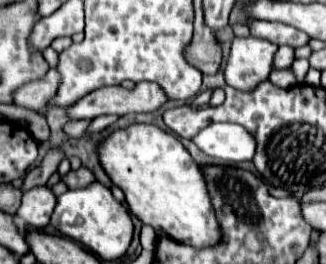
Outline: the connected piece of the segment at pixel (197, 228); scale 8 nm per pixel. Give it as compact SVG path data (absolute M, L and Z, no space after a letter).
M133 124L125 130L113 132L105 142L101 142L99 160L113 184L123 190L129 210L139 218L141 224L151 226L157 236L167 236L175 242L183 242L195 248L209 248L221 242L223 230L215 218L215 208L211 206L211 196L207 194L207 182L203 178L203 172L185 150L185 146L177 140L177 136L153 124Z

